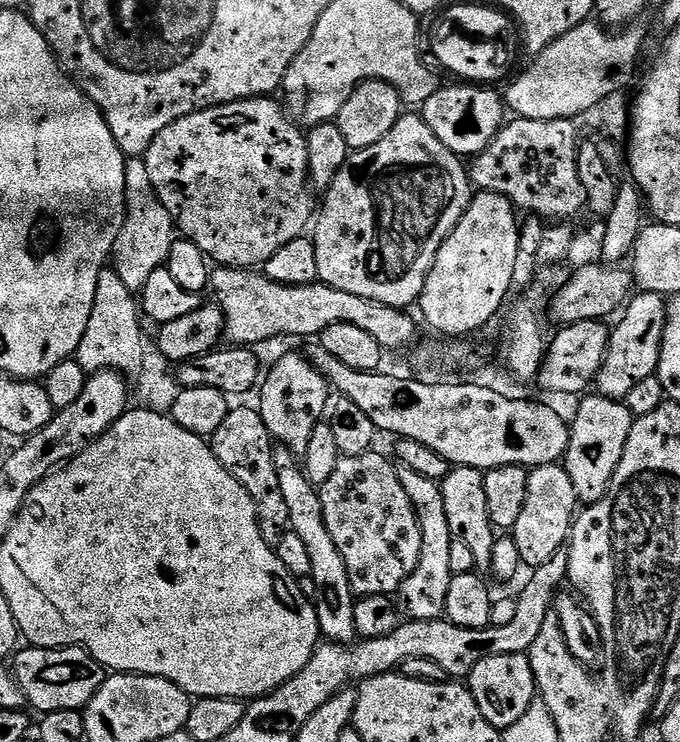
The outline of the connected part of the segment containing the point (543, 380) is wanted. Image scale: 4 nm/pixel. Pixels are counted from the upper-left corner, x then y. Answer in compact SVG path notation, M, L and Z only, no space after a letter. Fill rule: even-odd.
M587 320L561 327L559 330L561 332L553 340L551 337L547 343L538 383L548 392L579 397L593 387L596 375L600 373L604 360L608 357L610 328L603 320Z

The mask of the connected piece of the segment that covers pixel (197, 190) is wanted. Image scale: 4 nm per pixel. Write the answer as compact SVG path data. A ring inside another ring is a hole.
M272 98L239 100L233 104L223 104L217 108L203 108L200 112L183 116L182 119L166 126L166 130L162 130L156 135L154 142L148 147L148 151L143 157L150 170L150 182L154 182L154 190L158 194L162 206L166 206L166 210L170 210L172 221L176 223L179 235L185 240L192 240L194 246L198 246L198 250L202 250L209 261L215 262L217 265L251 270L257 266L263 266L269 258L278 254L278 250L282 250L282 246L286 246L286 242L294 242L299 236L305 235L313 223L314 208L312 212L311 196L313 193L310 191L308 178L308 142L305 133L292 123L287 111L277 101L276 105L274 101L275 99Z

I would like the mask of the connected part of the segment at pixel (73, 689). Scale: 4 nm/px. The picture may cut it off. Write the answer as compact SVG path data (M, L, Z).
M24 646L24 649L22 648L14 656L14 661L16 660L14 675L16 681L22 686L29 705L33 709L36 707L37 713L43 714L54 710L83 710L87 708L88 703L94 698L96 691L104 685L106 679L104 665L99 664L82 646L78 648L33 648Z

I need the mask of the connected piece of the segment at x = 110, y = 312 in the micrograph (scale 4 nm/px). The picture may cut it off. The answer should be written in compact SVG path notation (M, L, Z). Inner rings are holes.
M105 267L98 278L98 290L94 290L94 306L90 310L90 322L86 322L86 334L76 348L74 359L87 374L117 371L121 374L136 374L141 370L144 349L144 332L140 329L142 310L137 297L118 278L115 268Z

